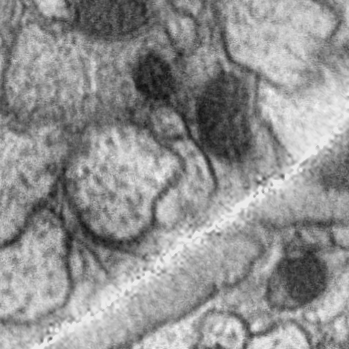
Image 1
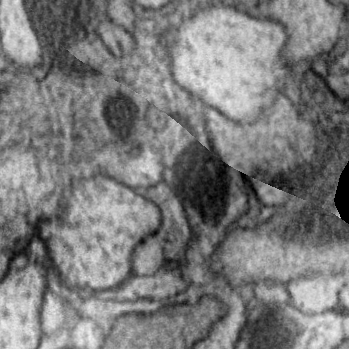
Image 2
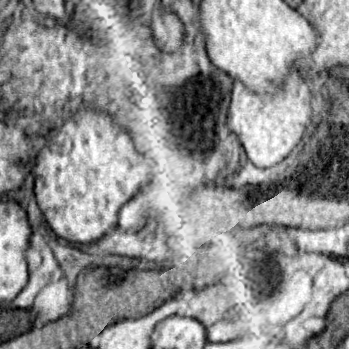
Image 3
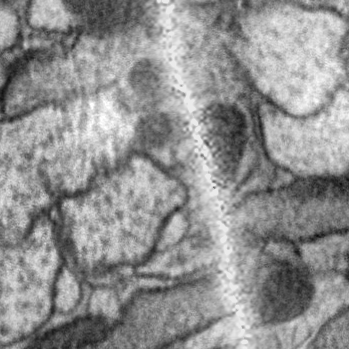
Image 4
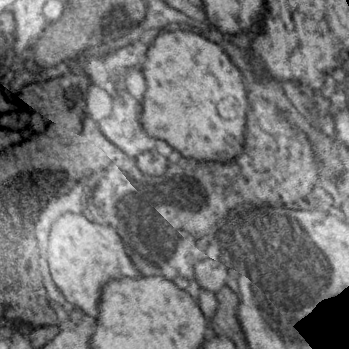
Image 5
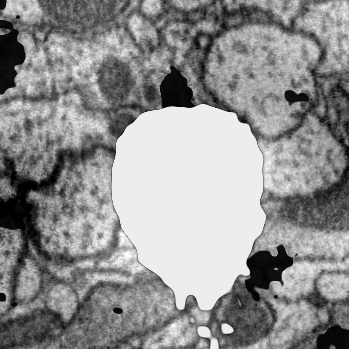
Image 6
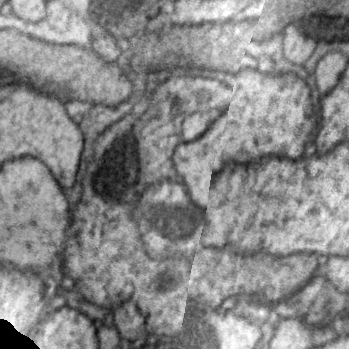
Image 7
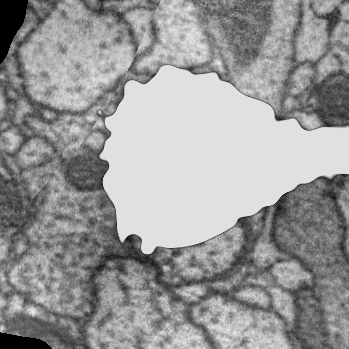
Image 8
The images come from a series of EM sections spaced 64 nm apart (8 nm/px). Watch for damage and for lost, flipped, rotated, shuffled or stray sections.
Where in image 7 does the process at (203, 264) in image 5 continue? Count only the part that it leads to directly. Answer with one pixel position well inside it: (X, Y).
(130, 322)

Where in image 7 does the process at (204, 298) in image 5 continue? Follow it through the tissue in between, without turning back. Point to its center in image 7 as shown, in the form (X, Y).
(110, 342)

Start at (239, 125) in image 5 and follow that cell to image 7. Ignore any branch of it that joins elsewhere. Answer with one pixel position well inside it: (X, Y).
(252, 113)

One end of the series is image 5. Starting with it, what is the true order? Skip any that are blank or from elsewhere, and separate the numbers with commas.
5, 3, 1, 8, 2, 6, 4, 7

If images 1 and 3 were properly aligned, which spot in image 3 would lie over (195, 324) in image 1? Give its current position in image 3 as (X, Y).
(156, 325)

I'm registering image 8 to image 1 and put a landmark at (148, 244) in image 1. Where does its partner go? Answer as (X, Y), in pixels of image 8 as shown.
(251, 223)

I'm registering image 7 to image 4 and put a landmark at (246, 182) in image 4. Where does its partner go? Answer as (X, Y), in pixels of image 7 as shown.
(111, 120)

